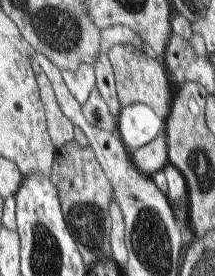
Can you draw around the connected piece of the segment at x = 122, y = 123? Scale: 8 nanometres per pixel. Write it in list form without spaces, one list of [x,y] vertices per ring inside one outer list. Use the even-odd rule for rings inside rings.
[[[146,102],[122,106],[117,117],[119,137],[126,149],[134,151],[154,142],[162,129],[162,121]]]

